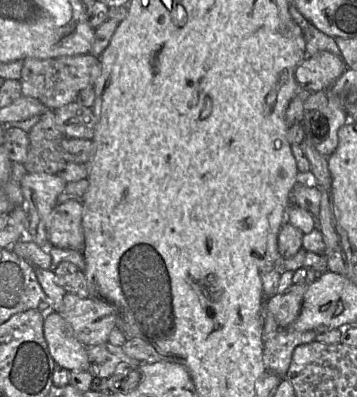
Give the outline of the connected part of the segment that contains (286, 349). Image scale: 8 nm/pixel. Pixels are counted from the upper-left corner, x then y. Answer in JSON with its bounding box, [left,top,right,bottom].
[263,327,314,378]

